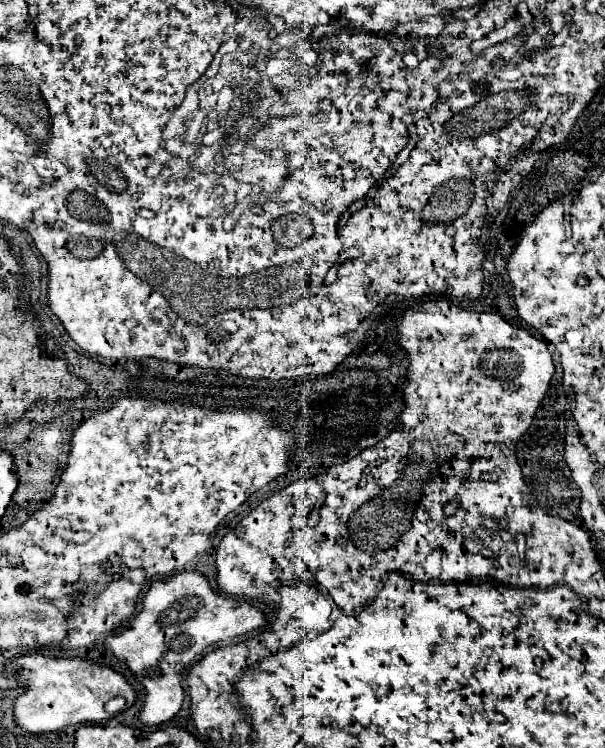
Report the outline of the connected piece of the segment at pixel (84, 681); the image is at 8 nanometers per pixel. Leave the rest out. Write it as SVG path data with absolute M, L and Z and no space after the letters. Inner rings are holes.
M25 654L15 660L27 678L27 688L15 700L15 722L27 732L55 732L73 724L95 724L111 718L103 704L113 696L125 696L133 706L137 692L121 672L89 658L51 658L43 654Z

